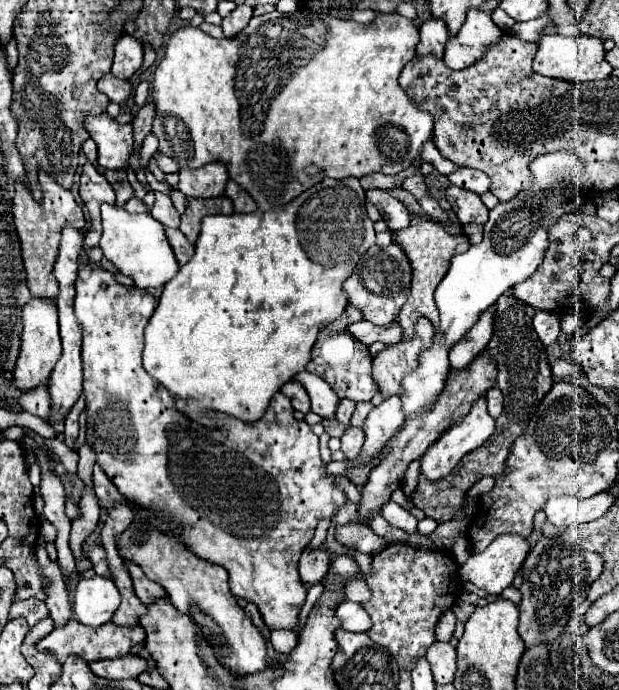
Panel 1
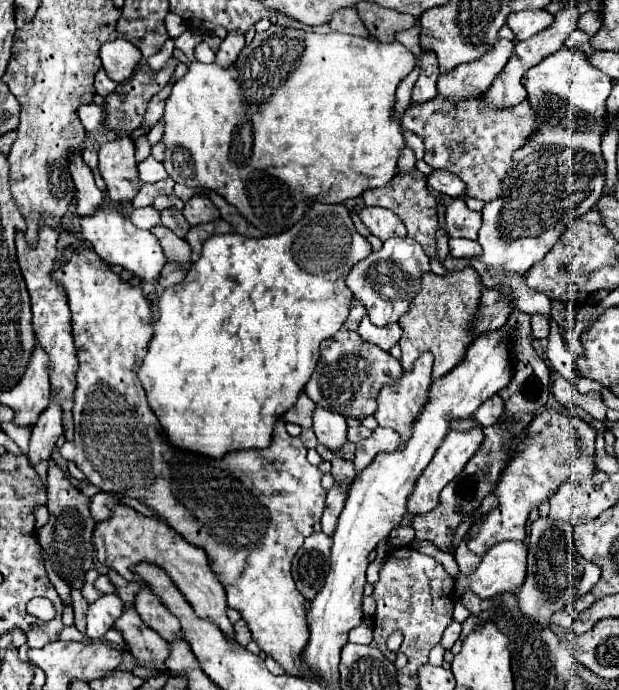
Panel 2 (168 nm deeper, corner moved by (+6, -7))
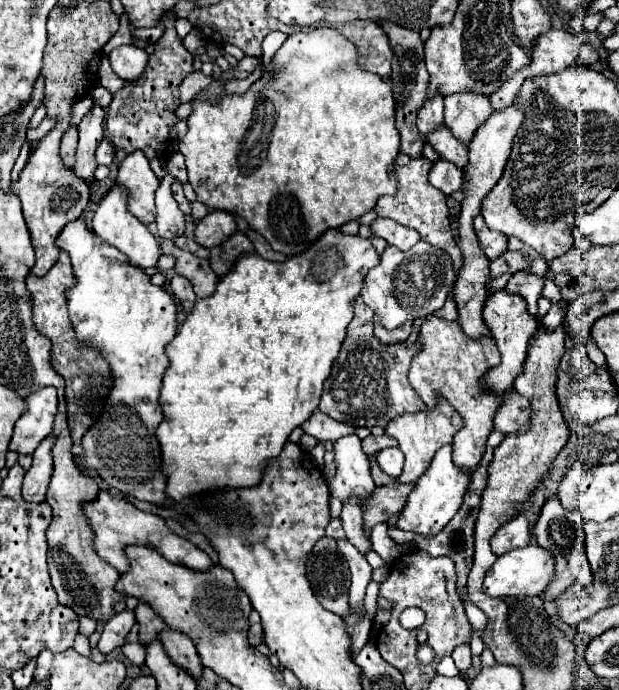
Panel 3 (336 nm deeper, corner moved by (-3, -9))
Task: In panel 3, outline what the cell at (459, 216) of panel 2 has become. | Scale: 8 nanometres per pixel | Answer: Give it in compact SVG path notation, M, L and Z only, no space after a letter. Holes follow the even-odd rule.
M477 216L473 222L475 222L475 232L479 238L479 244L489 260L495 260L497 256L507 252L507 238L501 232L487 228L487 224L481 216Z

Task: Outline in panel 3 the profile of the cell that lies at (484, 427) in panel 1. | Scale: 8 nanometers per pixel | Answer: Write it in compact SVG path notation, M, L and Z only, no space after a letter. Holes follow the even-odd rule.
M443 446L429 470L419 478L419 482L415 484L413 492L409 494L409 500L397 520L397 528L401 530L409 530L409 532L417 532L421 536L435 536L439 534L447 522L457 514L461 502L463 502L463 494L467 490L467 484L469 484L469 474L461 472L455 464L453 464L453 458L451 458L451 446Z

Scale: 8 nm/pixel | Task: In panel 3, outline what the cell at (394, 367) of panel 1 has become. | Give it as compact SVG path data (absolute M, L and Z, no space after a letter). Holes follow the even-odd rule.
M439 398L435 410L427 408L423 412L417 412L417 416L405 414L405 416L399 416L397 420L389 422L389 426L385 428L385 432L399 442L399 448L405 454L405 468L403 468L403 474L399 476L401 478L399 482L403 482L403 484L415 484L425 474L425 470L429 468L435 452L441 446L453 442L453 436L457 432L455 422L463 422L463 418L449 406L449 403L444 398Z

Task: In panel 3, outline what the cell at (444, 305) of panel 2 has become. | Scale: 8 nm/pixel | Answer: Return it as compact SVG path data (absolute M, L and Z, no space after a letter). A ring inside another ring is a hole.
M433 314L427 316L427 322L421 326L419 336L423 340L423 350L415 356L411 364L409 382L429 408L437 406L439 398L445 398L461 414L461 418L465 420L465 428L455 434L453 462L461 470L473 472L481 462L487 448L487 438L493 432L493 416L503 404L503 396L499 396L497 392L489 392L481 386L483 376L501 362L499 350L491 338L469 340L461 332L457 320L447 322L435 318Z

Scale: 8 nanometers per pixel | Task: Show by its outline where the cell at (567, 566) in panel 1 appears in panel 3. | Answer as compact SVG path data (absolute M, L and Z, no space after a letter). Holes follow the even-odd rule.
M555 494L543 504L541 514L533 526L533 534L535 534L535 540L539 546L553 552L553 556L555 556L555 578L557 578L545 590L545 600L555 600L559 594L563 594L571 584L575 584L575 580L579 580L579 570L589 566L585 560L585 550L583 550L583 524L585 524L585 520L583 520L581 512L565 510Z

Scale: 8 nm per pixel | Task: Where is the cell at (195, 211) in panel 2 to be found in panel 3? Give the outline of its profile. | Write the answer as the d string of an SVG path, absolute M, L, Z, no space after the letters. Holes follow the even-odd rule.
M213 210L209 216L197 222L193 236L199 246L215 248L215 246L221 246L229 236L233 236L233 232L237 232L237 224L233 216L221 210Z

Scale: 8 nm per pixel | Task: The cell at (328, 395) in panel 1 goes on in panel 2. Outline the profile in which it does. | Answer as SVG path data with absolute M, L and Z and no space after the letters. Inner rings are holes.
M316 406L312 418L314 418L312 428L314 428L320 444L336 450L346 442L348 426L346 426L346 418L342 414L336 414L336 412L324 410L322 406Z

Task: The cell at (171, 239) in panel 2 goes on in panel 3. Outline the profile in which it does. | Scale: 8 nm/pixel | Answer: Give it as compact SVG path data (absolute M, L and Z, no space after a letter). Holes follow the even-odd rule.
M169 240L161 242L161 250L163 250L163 254L173 254L177 258L175 272L191 280L197 298L207 298L207 296L211 296L215 292L219 276L211 270L211 266L209 266L207 260L201 260L195 254L177 248Z

